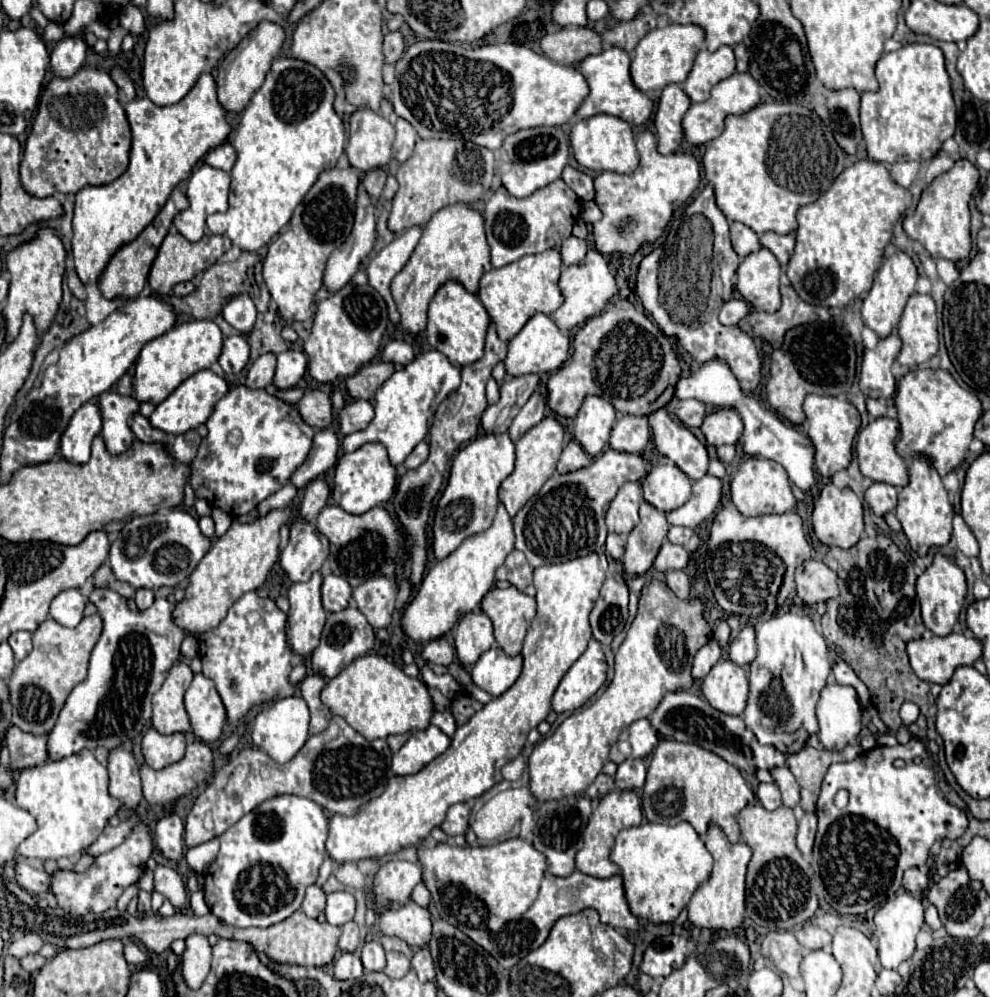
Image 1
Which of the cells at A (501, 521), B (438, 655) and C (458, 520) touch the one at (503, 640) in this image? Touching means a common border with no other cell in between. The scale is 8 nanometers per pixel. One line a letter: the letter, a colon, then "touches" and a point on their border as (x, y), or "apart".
A: touches (485, 595)
B: apart
C: apart

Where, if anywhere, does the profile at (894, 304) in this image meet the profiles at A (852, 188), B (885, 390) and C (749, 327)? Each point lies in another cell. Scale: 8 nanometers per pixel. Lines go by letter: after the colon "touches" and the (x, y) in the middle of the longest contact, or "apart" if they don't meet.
A: touches (874, 275)
B: touches (887, 335)
C: apart

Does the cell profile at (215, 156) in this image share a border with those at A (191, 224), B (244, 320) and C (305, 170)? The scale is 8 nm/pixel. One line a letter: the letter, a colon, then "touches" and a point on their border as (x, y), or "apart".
A: touches (215, 167)
B: apart
C: touches (235, 154)

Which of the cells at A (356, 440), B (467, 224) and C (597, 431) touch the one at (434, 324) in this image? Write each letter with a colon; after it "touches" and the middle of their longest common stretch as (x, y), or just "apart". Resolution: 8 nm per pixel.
A: touches (444, 355)
B: touches (435, 293)
C: apart

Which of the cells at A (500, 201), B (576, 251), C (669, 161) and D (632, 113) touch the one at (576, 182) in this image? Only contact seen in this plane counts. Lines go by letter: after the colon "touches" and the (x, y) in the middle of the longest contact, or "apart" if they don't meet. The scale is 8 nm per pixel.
A: touches (571, 189)
B: apart
C: touches (593, 187)
D: apart

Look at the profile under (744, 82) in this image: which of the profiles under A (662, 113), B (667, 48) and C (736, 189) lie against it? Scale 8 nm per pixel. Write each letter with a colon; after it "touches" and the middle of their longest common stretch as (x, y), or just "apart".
A: touches (681, 121)
B: apart
C: touches (725, 119)

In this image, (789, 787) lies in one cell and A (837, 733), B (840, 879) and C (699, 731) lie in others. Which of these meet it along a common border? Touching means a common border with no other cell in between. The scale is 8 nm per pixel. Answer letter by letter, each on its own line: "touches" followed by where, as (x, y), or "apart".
A: apart
B: apart
C: touches (778, 767)

